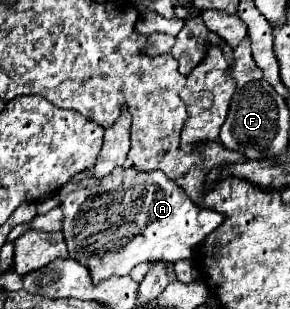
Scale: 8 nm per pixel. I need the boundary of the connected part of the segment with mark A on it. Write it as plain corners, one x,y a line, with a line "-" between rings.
124,163
114,169
102,181
96,181
90,189
80,189
68,193
60,205
64,211
64,237
70,251
70,257
86,265
92,273
92,281
100,283
112,275
128,275
138,263
146,261
180,261
190,259
192,251
224,221
224,215
218,211
206,209
194,203
182,187
168,179
162,171
134,171
132,163

